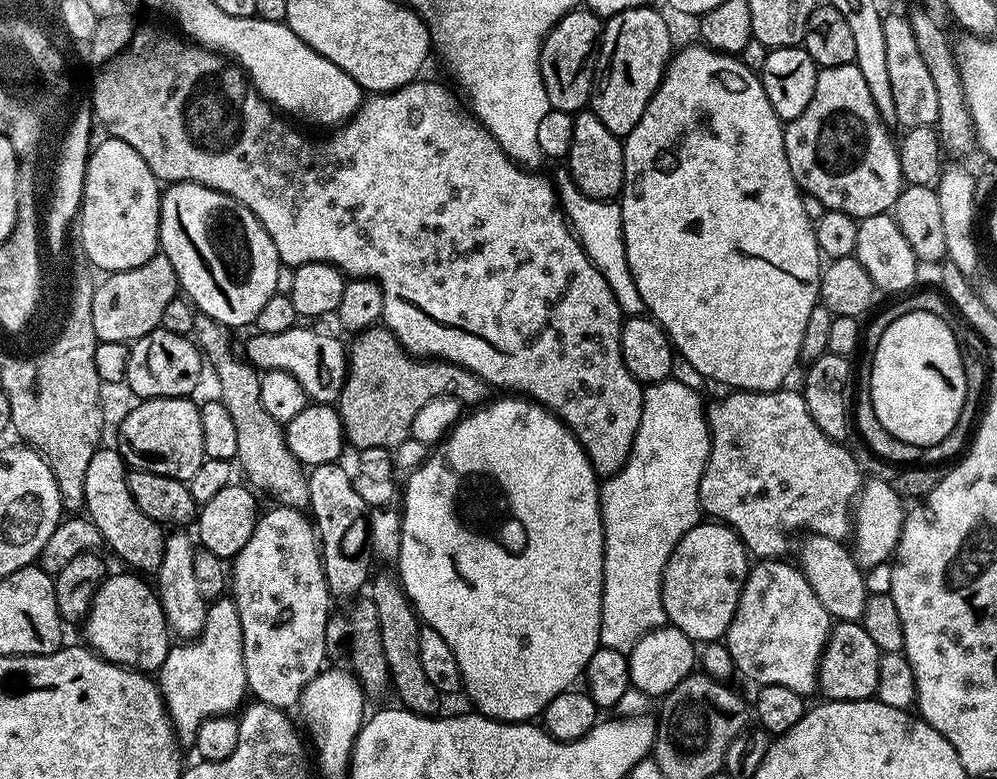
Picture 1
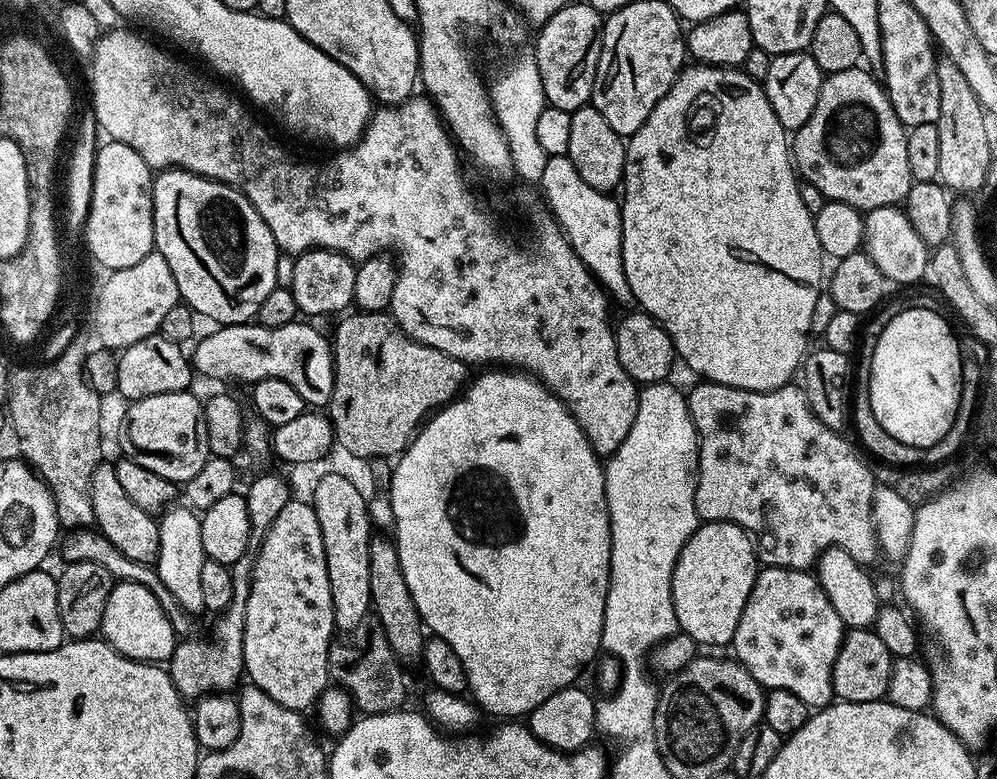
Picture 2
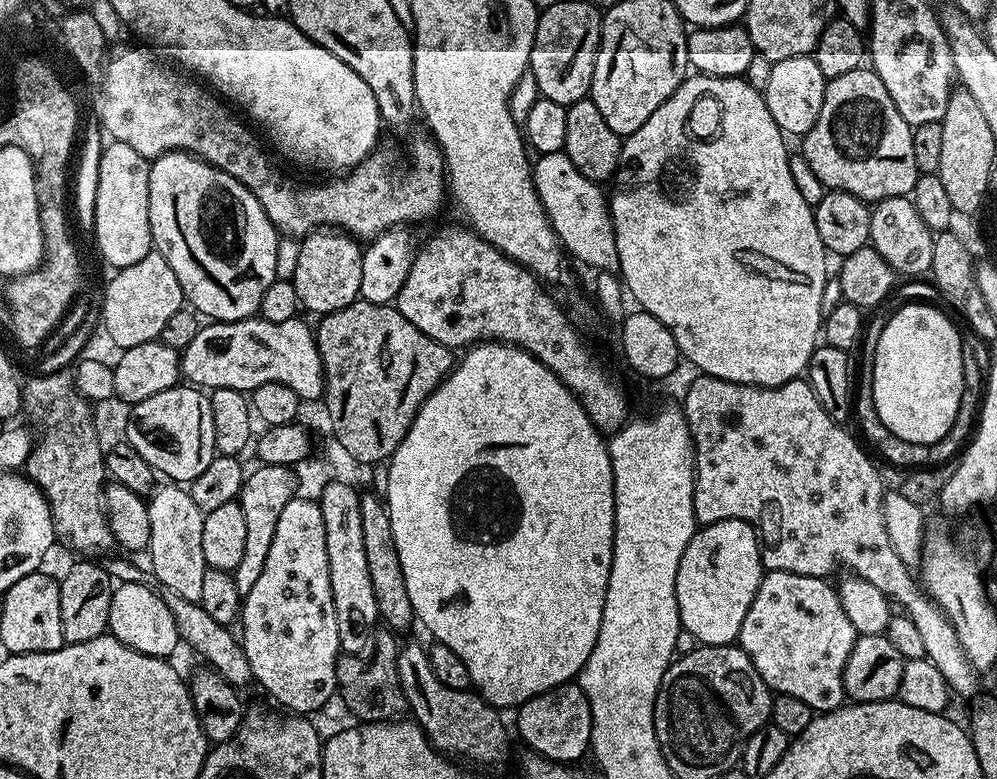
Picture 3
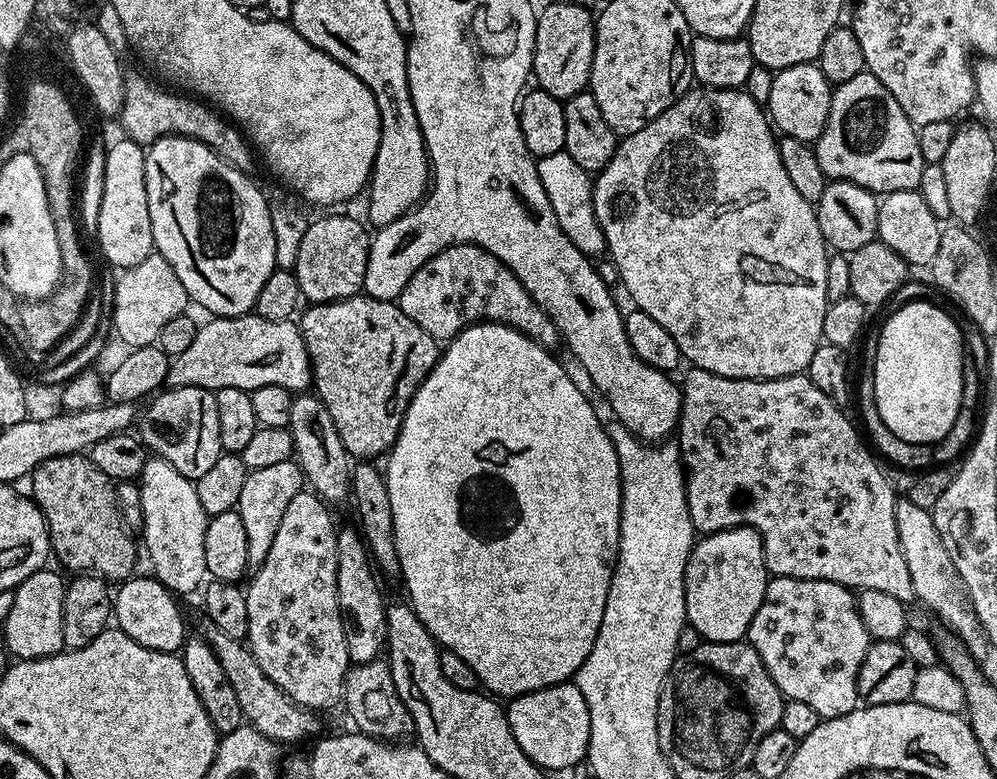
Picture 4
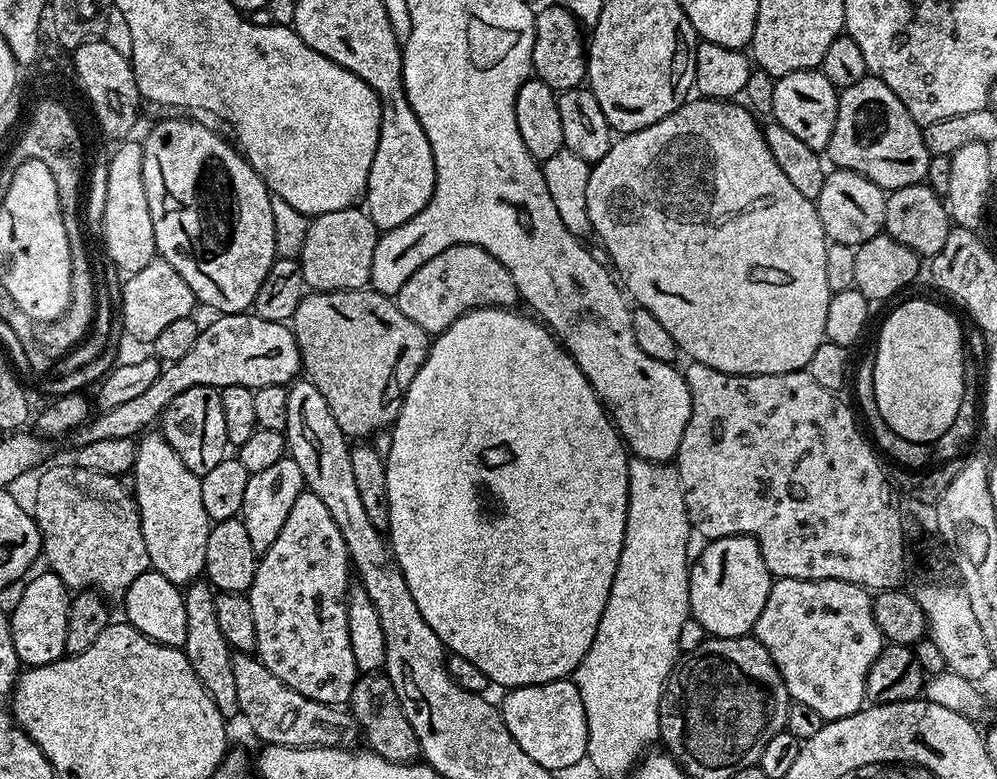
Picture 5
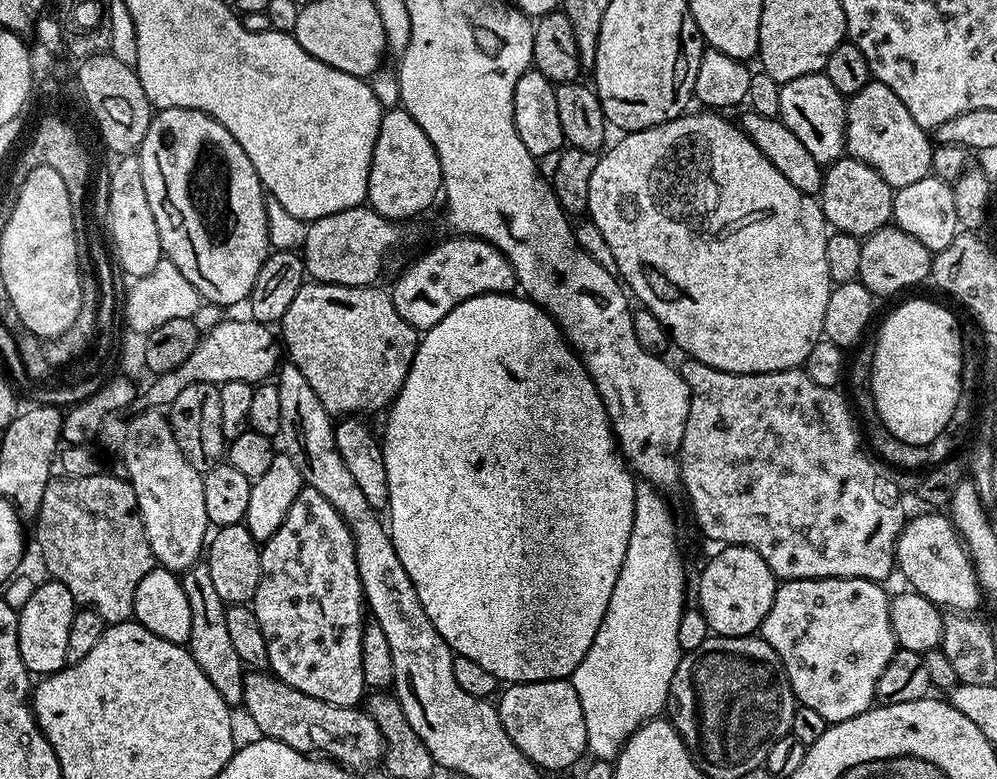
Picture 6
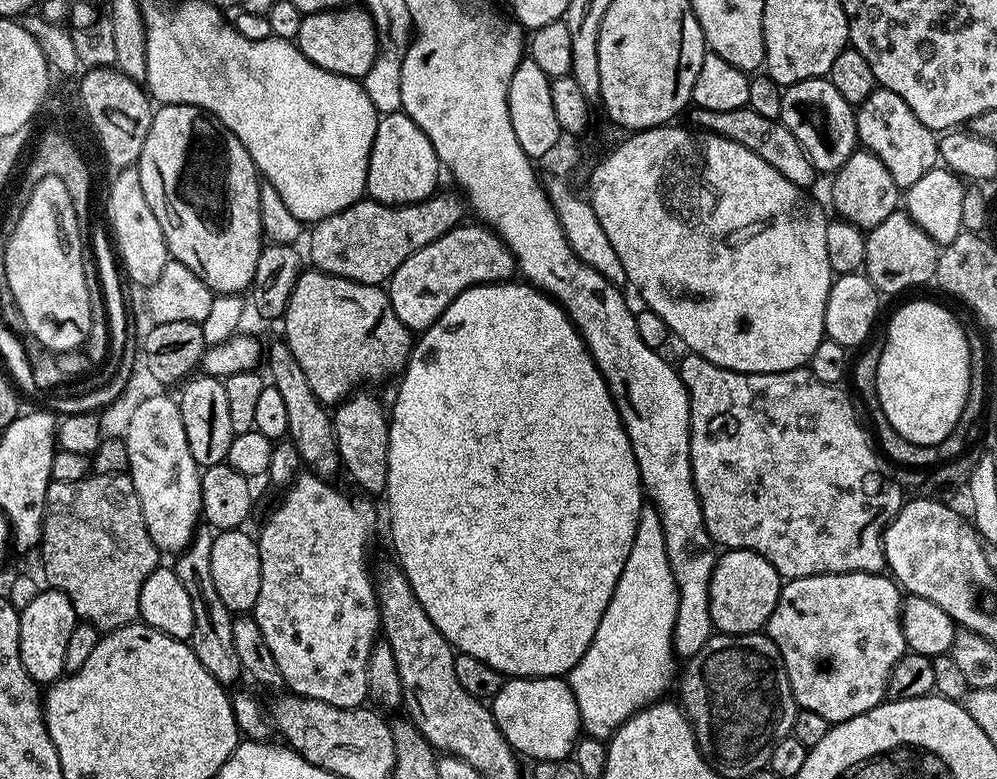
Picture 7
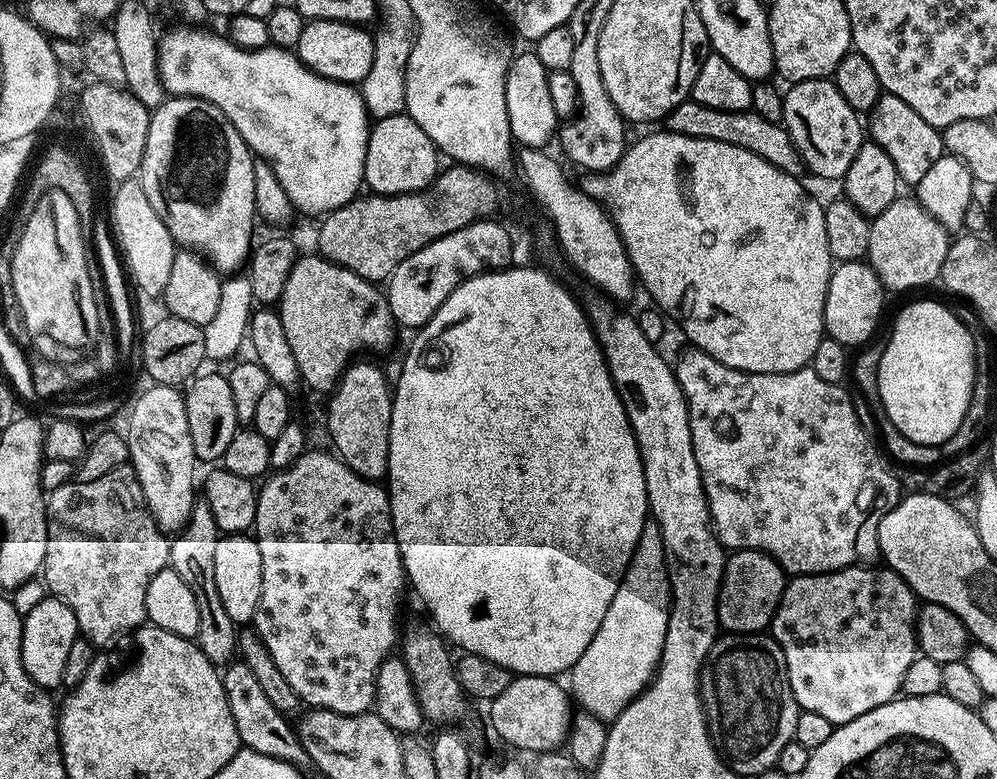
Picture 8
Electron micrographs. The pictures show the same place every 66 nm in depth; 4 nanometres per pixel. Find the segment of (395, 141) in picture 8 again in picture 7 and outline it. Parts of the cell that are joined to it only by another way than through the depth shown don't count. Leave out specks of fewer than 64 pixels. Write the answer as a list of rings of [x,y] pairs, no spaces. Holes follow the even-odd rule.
[[[404,111],[379,117],[368,159],[367,195],[380,204],[413,204],[437,191],[442,165],[430,138]]]

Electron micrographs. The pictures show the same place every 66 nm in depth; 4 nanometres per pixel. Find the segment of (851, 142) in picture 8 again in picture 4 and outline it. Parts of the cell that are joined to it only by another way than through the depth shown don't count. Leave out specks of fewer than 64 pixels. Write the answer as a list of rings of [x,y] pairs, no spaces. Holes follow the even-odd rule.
[[[819,63],[781,68],[772,78],[770,98],[766,105],[767,115],[783,135],[811,145],[820,137],[826,126],[826,118],[830,114],[832,90],[833,85],[829,84],[826,74],[822,74]]]

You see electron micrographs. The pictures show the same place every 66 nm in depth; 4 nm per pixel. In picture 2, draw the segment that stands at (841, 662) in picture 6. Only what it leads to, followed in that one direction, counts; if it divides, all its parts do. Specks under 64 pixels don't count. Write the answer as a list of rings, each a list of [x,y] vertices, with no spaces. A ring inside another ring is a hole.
[[[761,567],[756,574],[754,590],[750,590],[750,598],[742,610],[742,618],[738,618],[738,630],[734,630],[734,638],[730,645],[735,659],[766,690],[790,690],[790,694],[798,694],[809,709],[827,708],[833,703],[832,671],[834,658],[838,658],[838,650],[844,641],[846,629],[842,618],[838,618],[834,606],[830,606],[830,598],[822,590],[811,571],[799,568]]]

